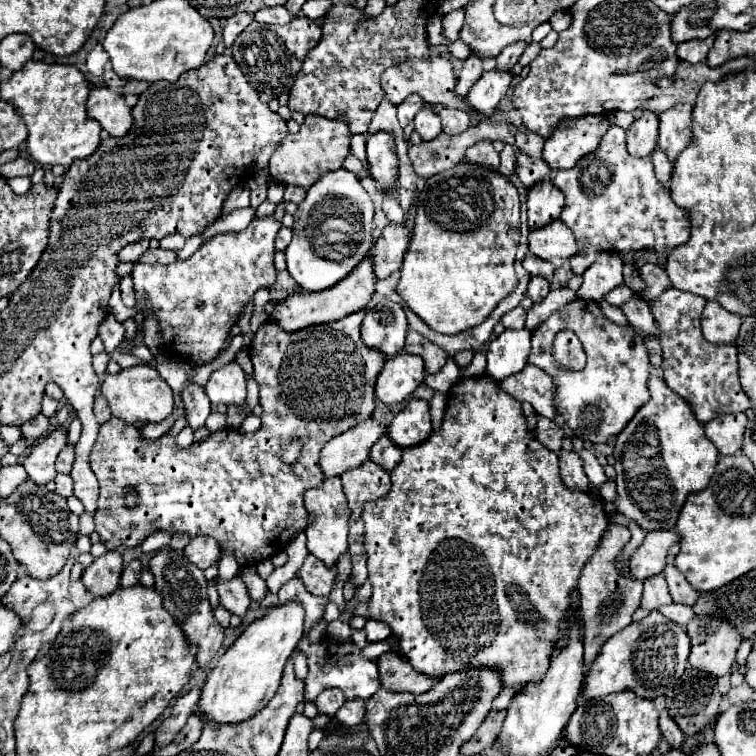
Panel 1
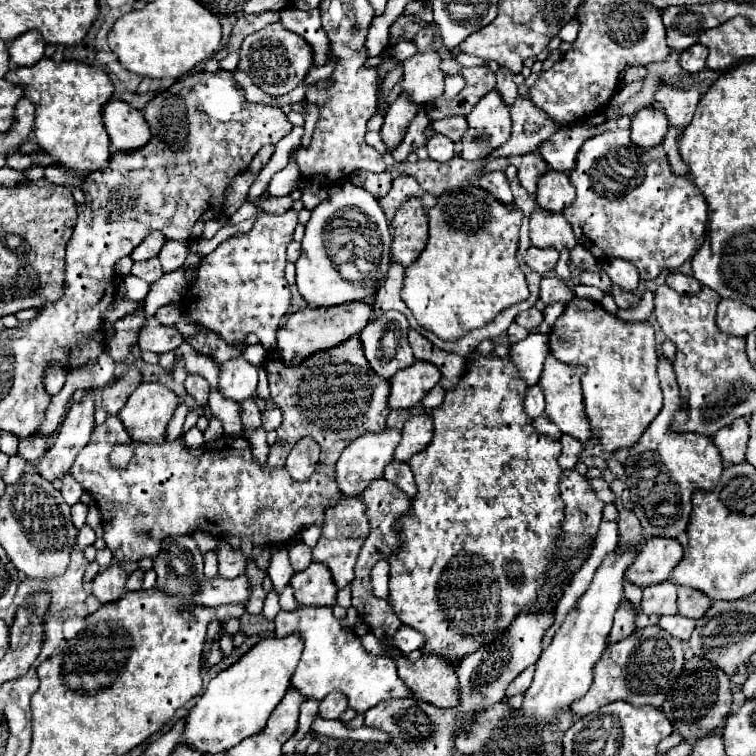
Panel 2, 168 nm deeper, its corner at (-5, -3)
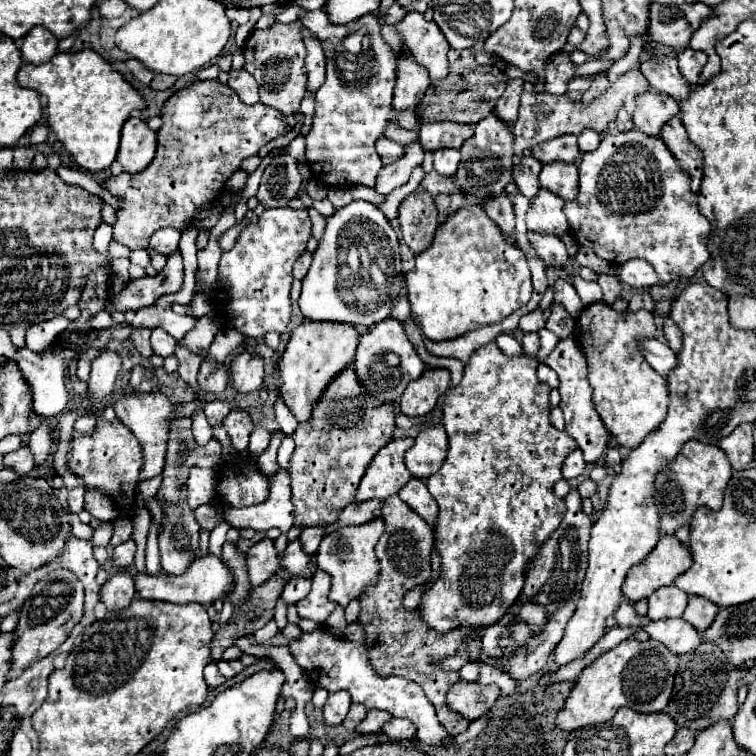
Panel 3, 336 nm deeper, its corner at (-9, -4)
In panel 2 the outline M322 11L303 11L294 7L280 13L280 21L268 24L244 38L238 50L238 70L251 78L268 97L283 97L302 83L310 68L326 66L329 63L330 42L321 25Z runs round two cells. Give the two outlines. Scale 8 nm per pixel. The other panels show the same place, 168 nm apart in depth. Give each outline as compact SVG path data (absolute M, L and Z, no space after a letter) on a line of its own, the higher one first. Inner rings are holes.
M290 7L280 13L283 27L303 38L311 46L312 67L325 67L330 59L330 42L322 28L321 16L322 11L318 7L308 11Z
M281 21L268 24L245 37L238 53L238 70L249 76L253 84L268 97L283 97L300 85L312 68L311 46L303 38L284 28Z

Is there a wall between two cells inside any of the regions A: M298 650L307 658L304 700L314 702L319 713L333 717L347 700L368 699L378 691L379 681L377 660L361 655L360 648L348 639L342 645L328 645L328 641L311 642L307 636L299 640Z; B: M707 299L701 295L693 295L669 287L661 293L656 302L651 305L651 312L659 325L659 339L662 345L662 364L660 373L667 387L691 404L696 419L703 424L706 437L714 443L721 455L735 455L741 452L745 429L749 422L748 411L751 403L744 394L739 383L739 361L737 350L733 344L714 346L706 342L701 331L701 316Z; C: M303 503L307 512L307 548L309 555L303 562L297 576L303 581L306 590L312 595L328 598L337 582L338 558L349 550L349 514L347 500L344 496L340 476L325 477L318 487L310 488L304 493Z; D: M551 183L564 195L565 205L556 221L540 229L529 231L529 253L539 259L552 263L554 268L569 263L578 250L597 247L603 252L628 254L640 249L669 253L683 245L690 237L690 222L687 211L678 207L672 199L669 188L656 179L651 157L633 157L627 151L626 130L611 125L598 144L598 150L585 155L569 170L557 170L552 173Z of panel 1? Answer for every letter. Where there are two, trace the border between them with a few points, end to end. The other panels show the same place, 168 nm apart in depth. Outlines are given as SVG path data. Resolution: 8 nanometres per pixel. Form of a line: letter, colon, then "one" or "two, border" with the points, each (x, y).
A: two, border (346, 700), (337, 687), (328, 687), (322, 690), (315, 697), (314, 701)
B: two, border (747, 412), (738, 411), (719, 414), (703, 424)
C: two, border (309, 554), (313, 554), (327, 566), (335, 565)
D: two, border (558, 218), (571, 231), (579, 248)

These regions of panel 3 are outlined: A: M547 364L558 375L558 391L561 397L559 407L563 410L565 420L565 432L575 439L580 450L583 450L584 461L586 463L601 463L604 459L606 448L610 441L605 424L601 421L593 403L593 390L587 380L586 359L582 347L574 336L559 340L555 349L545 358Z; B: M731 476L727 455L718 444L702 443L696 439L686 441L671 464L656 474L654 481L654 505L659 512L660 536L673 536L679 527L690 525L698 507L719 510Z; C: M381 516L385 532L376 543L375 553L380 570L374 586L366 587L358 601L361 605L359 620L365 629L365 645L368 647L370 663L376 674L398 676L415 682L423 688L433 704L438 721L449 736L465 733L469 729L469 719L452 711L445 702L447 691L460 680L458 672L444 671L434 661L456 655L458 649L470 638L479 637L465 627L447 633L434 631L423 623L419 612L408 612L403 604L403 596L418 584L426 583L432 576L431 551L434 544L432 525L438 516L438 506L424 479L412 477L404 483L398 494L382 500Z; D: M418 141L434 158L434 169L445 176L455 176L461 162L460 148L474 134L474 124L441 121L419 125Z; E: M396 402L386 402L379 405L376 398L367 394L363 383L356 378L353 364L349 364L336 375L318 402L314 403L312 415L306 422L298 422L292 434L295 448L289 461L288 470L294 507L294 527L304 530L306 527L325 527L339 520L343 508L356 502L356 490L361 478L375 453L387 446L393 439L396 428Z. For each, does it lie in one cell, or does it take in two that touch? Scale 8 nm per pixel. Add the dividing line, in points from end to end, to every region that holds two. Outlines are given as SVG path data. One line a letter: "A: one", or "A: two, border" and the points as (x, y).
A: one
B: one
C: two, border (398, 494), (412, 510), (431, 526)
D: two, border (459, 150), (456, 148), (442, 148), (429, 151)
E: one

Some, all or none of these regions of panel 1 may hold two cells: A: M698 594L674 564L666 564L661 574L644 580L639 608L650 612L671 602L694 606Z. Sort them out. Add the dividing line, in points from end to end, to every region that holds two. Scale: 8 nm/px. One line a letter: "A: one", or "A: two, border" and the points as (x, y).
A: two, border (661, 573), (667, 587), (673, 601)

